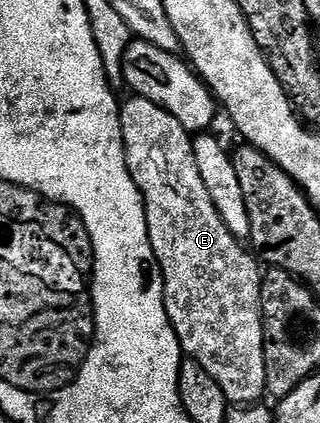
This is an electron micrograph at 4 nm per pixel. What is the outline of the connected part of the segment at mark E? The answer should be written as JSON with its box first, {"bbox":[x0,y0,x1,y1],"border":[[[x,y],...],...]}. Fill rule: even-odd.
{"bbox":[121,97,267,404],"border":[[[129,97],[121,103],[121,132],[127,169],[141,190],[151,249],[165,282],[167,317],[179,337],[182,352],[196,363],[201,363],[203,369],[219,381],[219,389],[223,389],[230,404],[260,404],[267,395],[265,330],[261,320],[262,264],[248,250],[245,252],[241,248],[244,247],[242,240],[235,238],[227,225],[223,225],[223,219],[211,201],[211,193],[207,193],[207,185],[203,185],[203,177],[199,177],[191,132],[183,129],[178,119],[171,117],[171,113],[157,103]]]}

